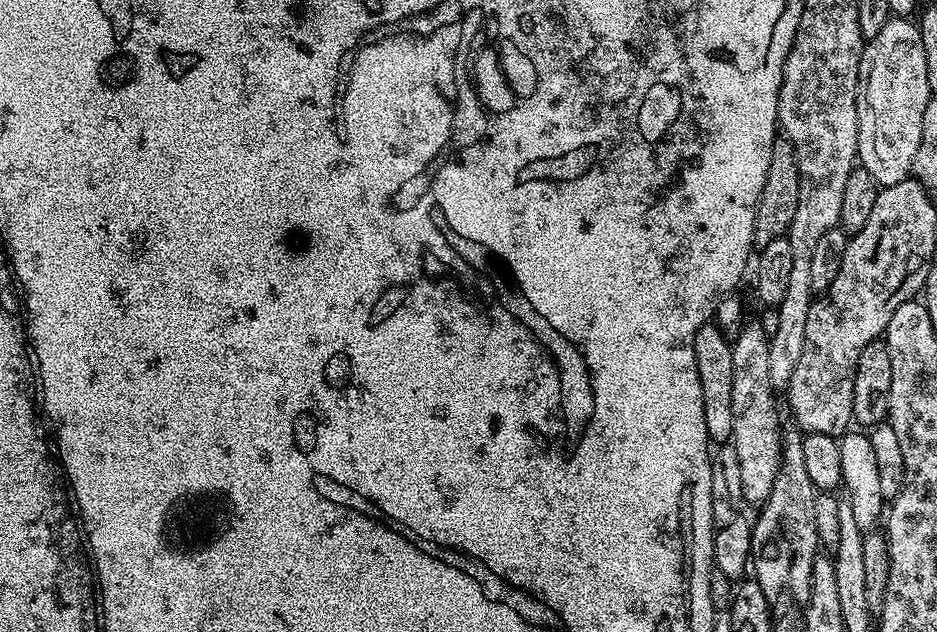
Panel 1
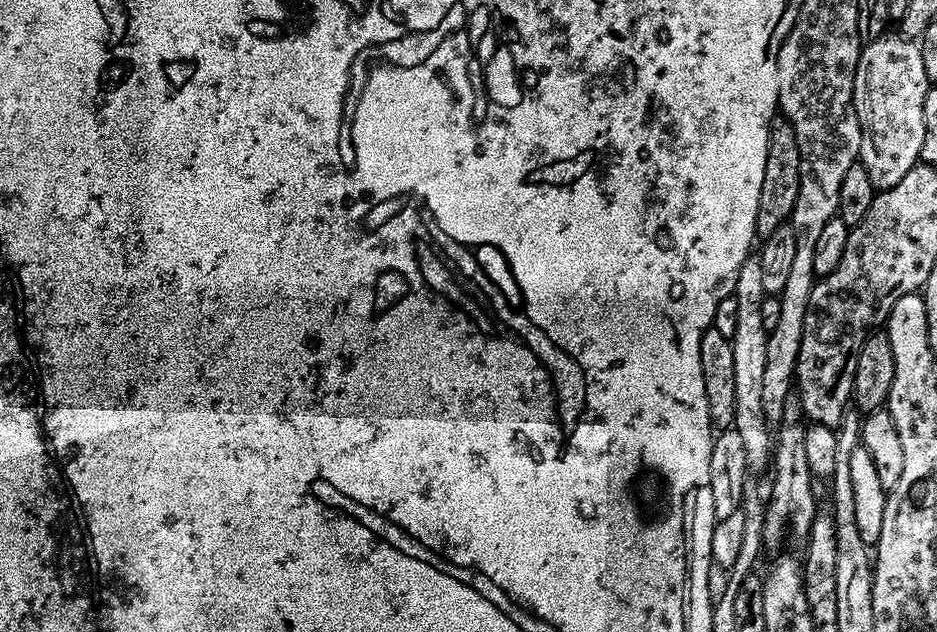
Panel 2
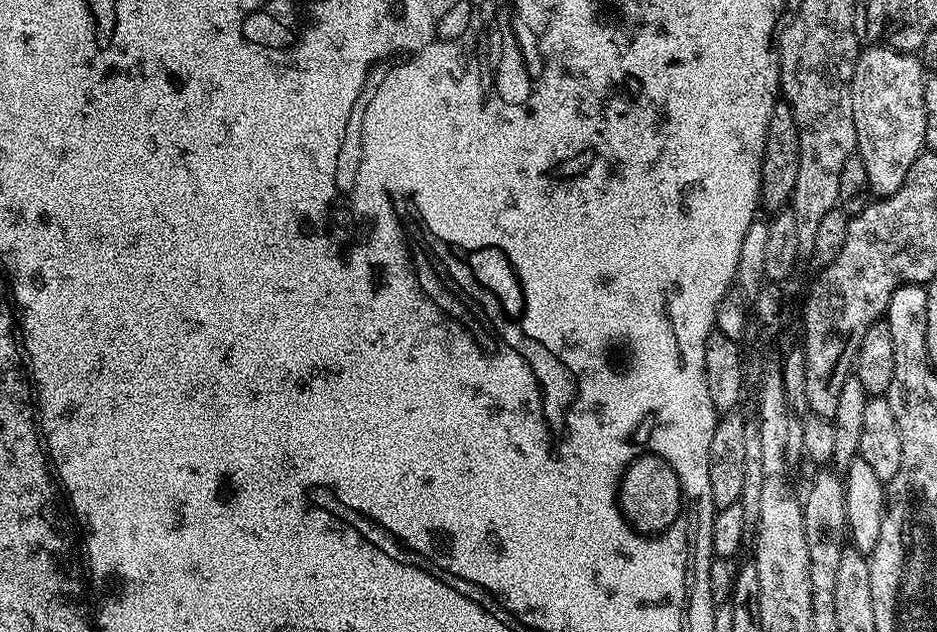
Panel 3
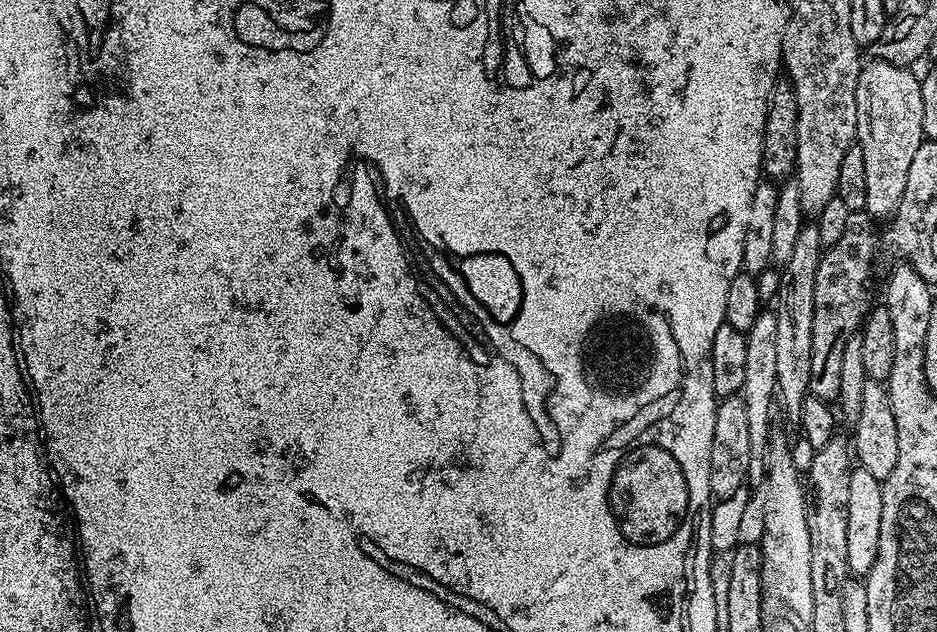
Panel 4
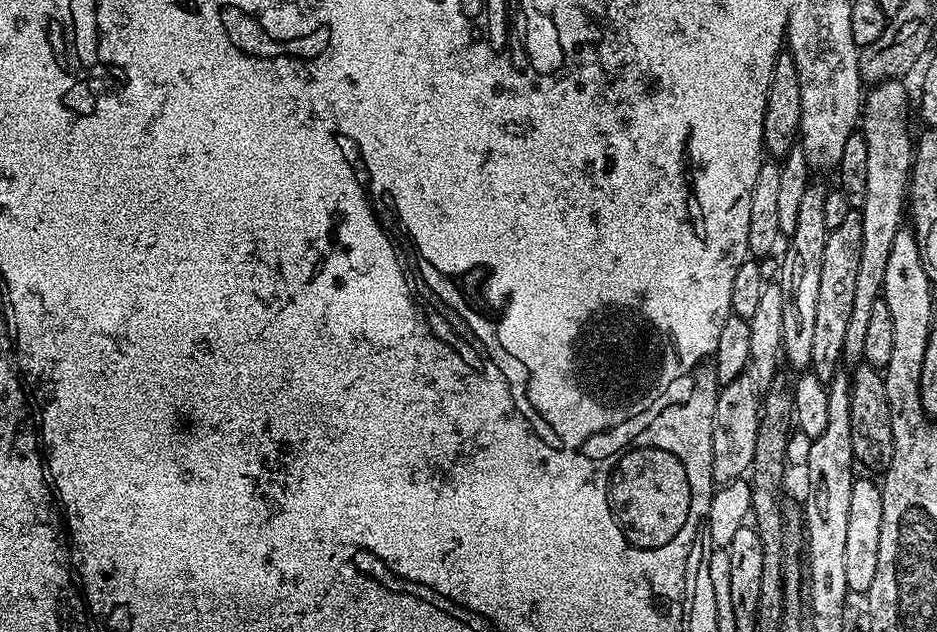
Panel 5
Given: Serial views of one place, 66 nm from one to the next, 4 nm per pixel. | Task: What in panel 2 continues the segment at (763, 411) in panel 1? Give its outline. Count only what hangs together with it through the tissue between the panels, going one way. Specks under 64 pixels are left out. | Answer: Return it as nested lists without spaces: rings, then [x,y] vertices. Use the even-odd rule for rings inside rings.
[[[749,254],[746,262],[742,262],[734,295],[738,302],[738,318],[734,322],[734,334],[730,337],[734,350],[734,426],[742,437],[749,469],[767,469],[774,452],[774,436],[762,412],[762,378],[766,367],[768,331],[762,326],[761,319],[762,302],[766,293],[762,286],[762,262],[759,255]]]

